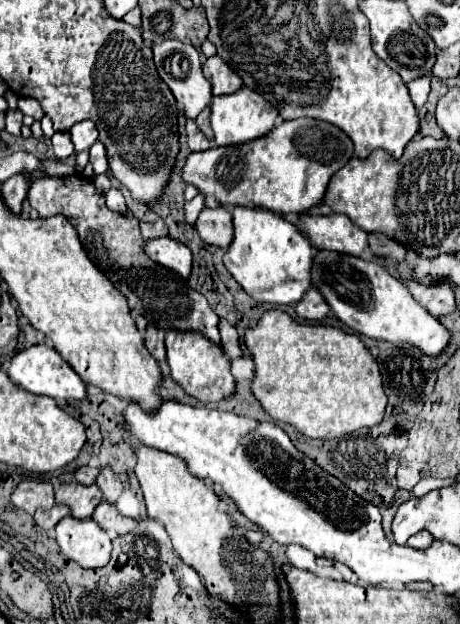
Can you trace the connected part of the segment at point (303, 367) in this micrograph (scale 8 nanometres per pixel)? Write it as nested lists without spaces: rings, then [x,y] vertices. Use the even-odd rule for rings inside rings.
[[[271,309],[263,313],[255,327],[245,331],[245,345],[255,361],[255,379],[251,391],[275,421],[289,423],[313,439],[331,439],[361,427],[375,427],[375,423],[385,417],[387,395],[383,393],[379,363],[359,335],[345,333],[337,327],[301,325],[285,311]]]

